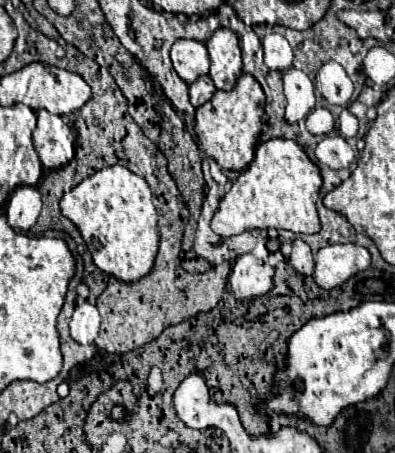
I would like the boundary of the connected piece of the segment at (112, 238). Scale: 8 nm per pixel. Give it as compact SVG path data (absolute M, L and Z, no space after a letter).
M109 166L109 168L97 170L93 176L85 178L81 184L77 184L73 190L69 190L63 196L61 212L79 228L93 256L93 262L99 270L103 270L109 276L115 276L121 282L135 282L151 272L159 249L160 233L158 212L151 202L151 190L145 178L133 174L125 166Z

